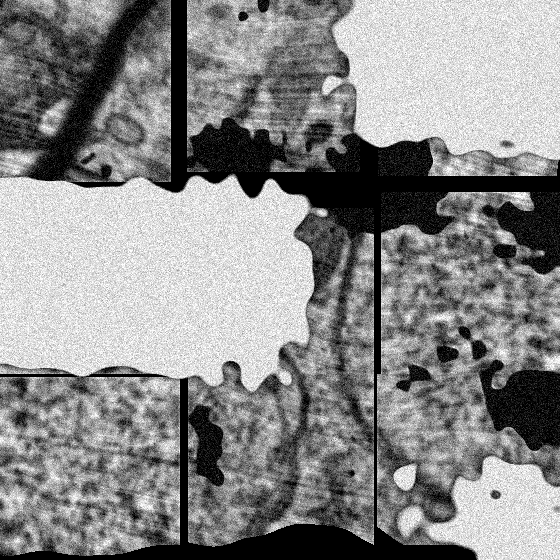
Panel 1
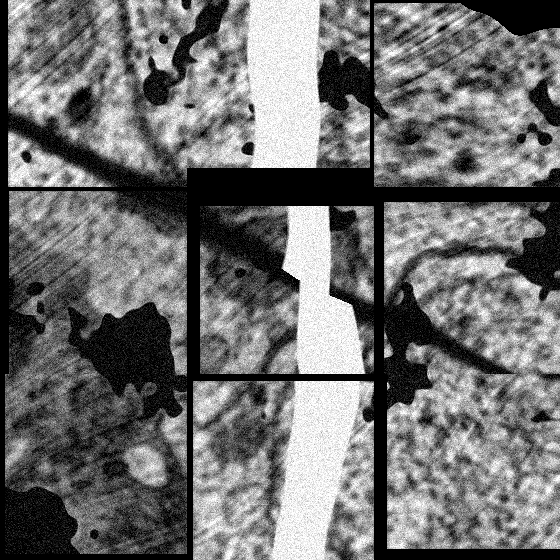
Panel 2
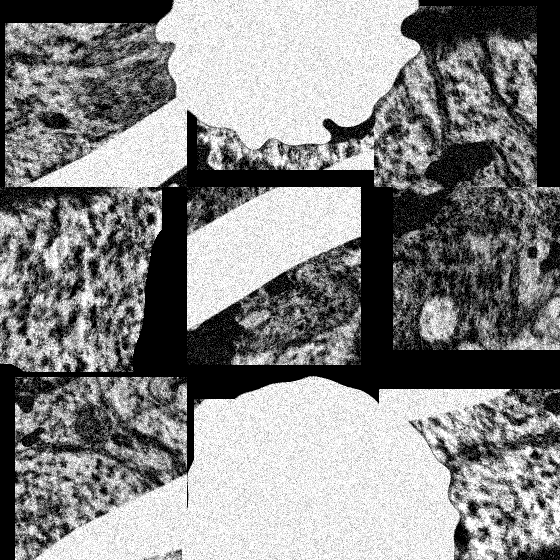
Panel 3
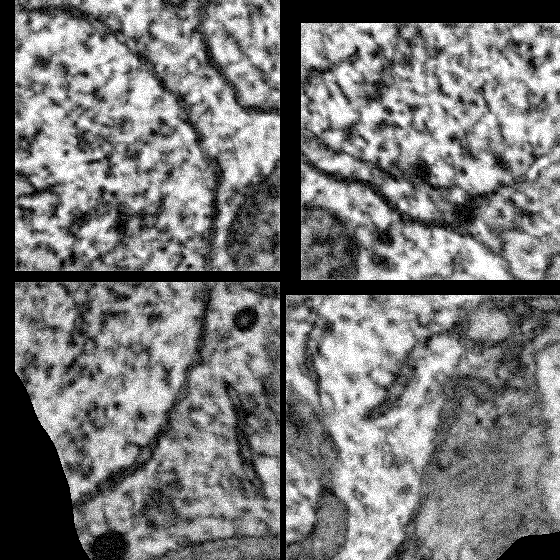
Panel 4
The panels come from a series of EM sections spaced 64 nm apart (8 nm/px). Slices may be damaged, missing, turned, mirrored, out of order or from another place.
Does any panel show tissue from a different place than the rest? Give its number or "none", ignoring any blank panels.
none

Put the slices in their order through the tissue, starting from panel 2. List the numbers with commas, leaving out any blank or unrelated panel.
2, 3, 1, 4

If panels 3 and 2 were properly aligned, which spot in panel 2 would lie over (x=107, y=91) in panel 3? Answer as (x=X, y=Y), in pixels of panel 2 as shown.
(x=53, y=52)

